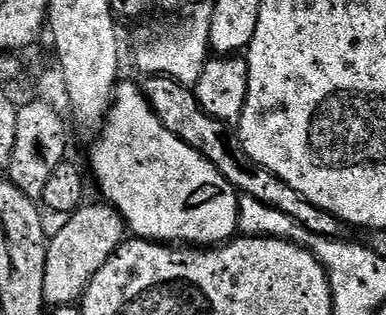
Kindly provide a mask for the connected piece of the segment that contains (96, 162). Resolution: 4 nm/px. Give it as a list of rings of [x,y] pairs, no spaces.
[[[119,83],[112,92],[112,107],[109,109],[108,115],[105,117],[106,124],[106,140],[102,140],[94,148],[94,153],[90,156],[90,164],[94,167],[94,176],[98,179],[98,184],[102,187],[102,192],[107,201],[113,207],[117,208],[122,215],[125,227],[130,228],[135,237],[144,240],[157,240],[159,242],[177,242],[182,246],[217,246],[223,242],[229,241],[231,237],[239,231],[240,228],[240,196],[236,189],[220,175],[208,161],[204,159],[196,150],[192,150],[180,138],[176,138],[176,134],[172,134],[160,122],[160,118],[150,109],[146,97],[142,95],[142,91],[137,83],[122,84]]]

